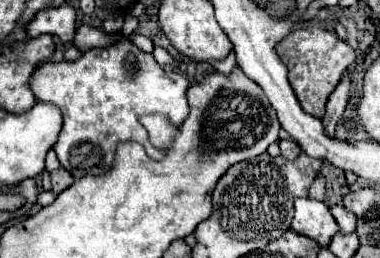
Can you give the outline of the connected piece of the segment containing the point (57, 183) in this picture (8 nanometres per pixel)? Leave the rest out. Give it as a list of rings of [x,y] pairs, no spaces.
[[[59,168],[59,170],[53,170],[53,172],[51,172],[51,190],[53,190],[55,194],[59,194],[59,192],[65,190],[65,188],[69,188],[71,184],[73,184],[73,176],[71,176],[67,170]]]

